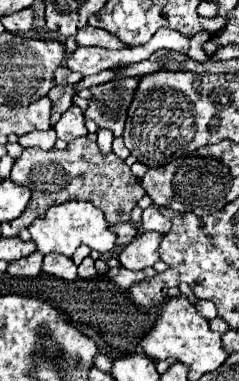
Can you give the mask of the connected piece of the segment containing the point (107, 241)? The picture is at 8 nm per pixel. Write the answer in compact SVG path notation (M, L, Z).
M64 202L60 206L52 206L44 216L36 218L28 226L28 230L32 234L32 242L42 254L56 252L56 254L72 256L80 244L86 244L92 250L98 250L100 254L104 254L114 248L114 240L116 240L116 234L110 232L108 222L104 220L104 214L94 204L88 204L88 202Z

